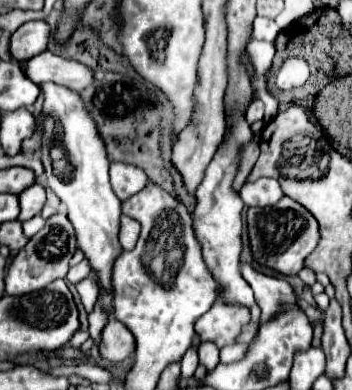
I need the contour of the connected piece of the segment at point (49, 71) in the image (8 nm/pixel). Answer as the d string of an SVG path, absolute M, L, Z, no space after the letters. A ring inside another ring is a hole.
M49 50L41 52L37 58L27 60L29 62L29 78L33 82L61 82L63 86L69 86L71 90L85 90L95 82L95 70L77 62L67 60L63 56L55 56Z

